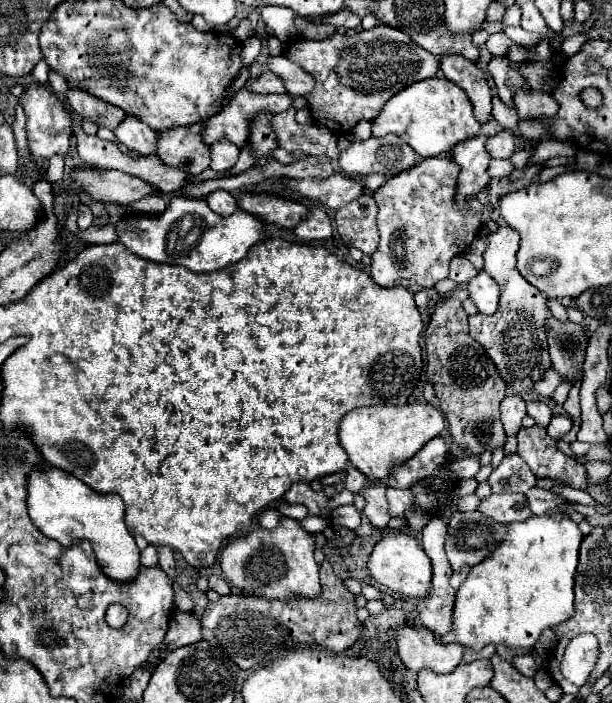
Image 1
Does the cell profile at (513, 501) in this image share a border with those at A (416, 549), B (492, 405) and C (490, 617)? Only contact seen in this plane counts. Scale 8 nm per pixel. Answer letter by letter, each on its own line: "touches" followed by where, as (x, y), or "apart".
A: apart
B: apart
C: touches (519, 520)

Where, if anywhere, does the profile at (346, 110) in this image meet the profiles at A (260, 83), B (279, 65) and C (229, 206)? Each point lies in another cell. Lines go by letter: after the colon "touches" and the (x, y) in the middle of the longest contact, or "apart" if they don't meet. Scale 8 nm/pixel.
A: apart
B: touches (303, 70)
C: apart

